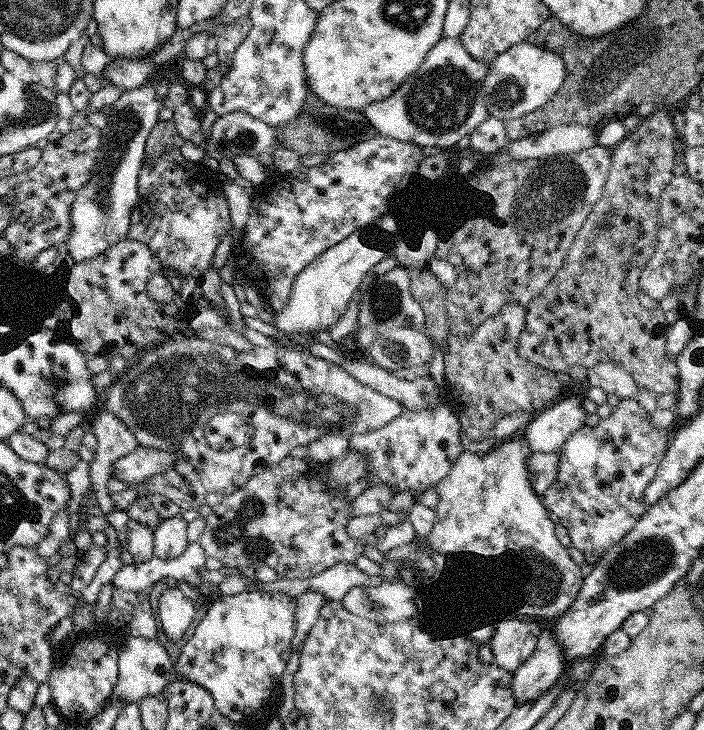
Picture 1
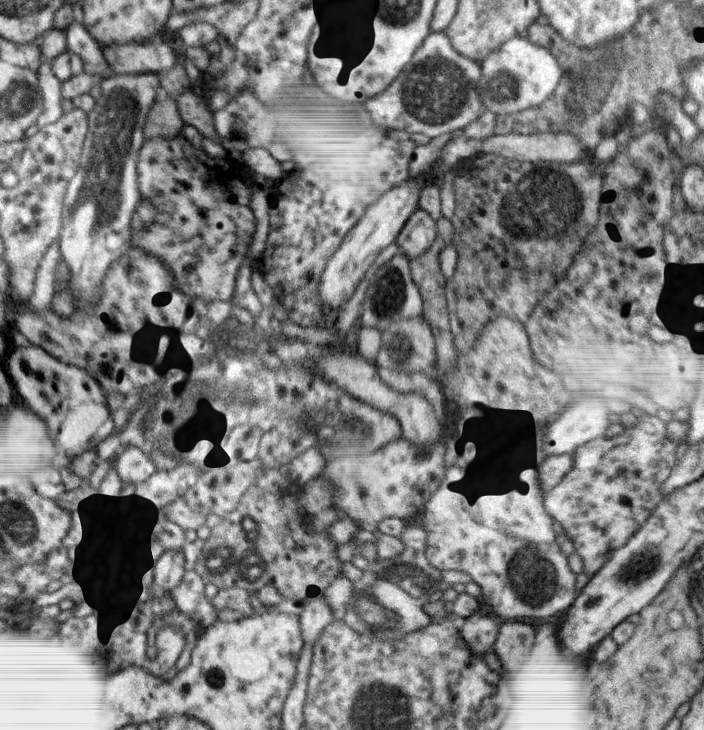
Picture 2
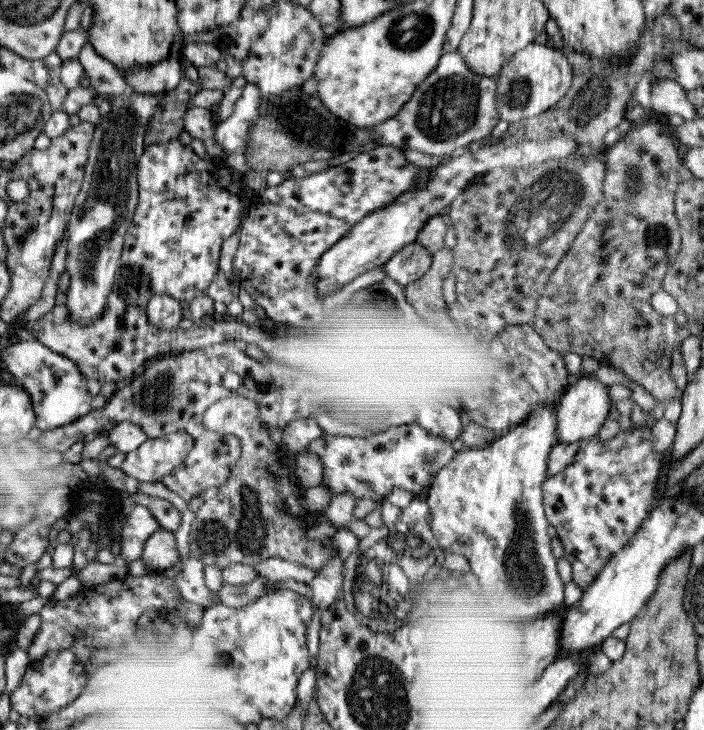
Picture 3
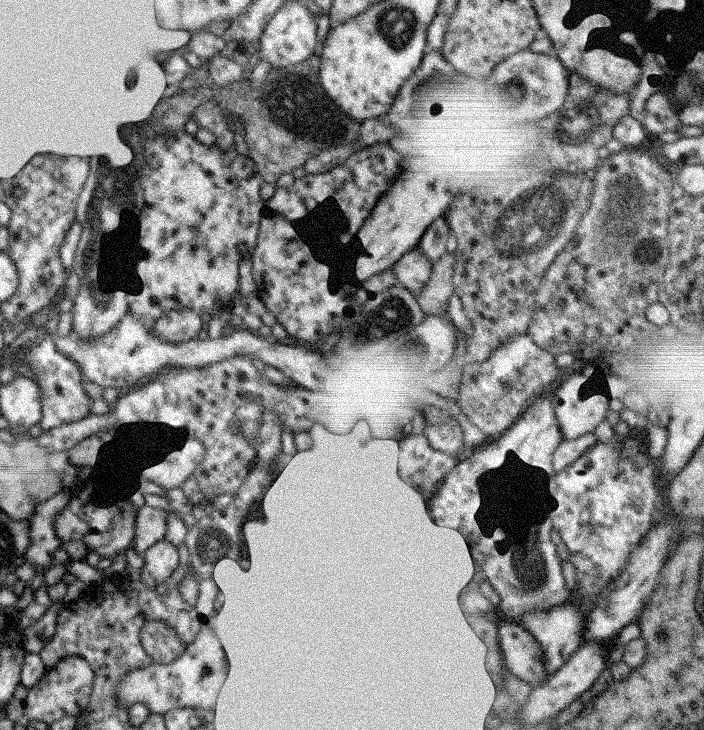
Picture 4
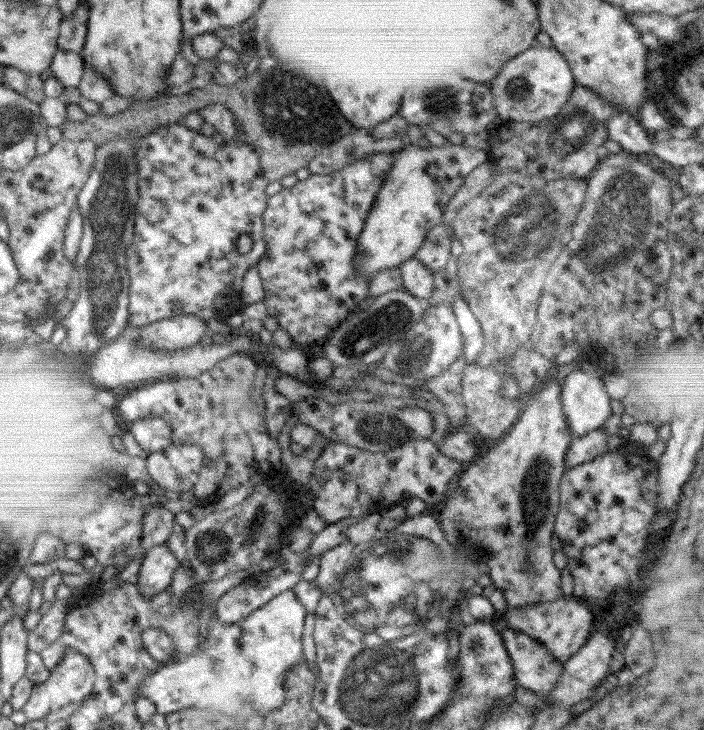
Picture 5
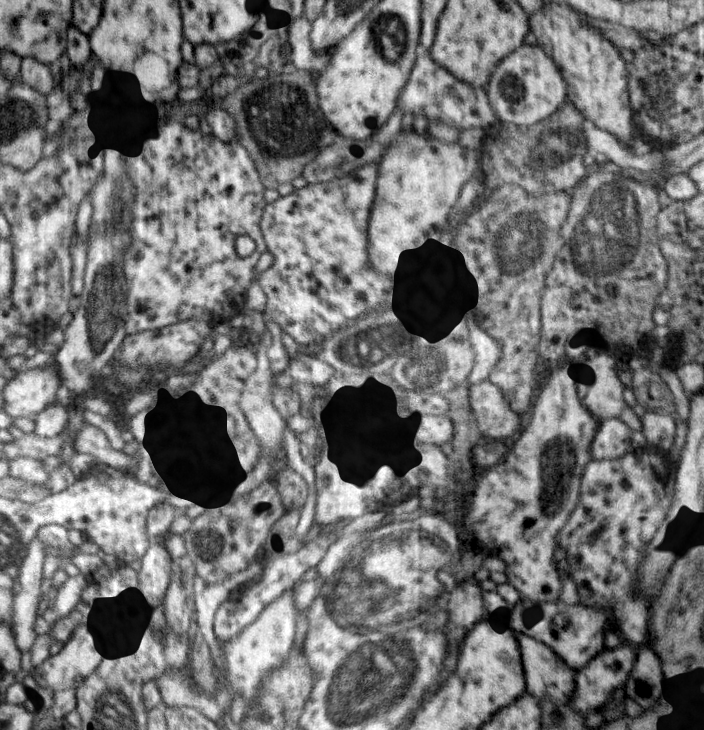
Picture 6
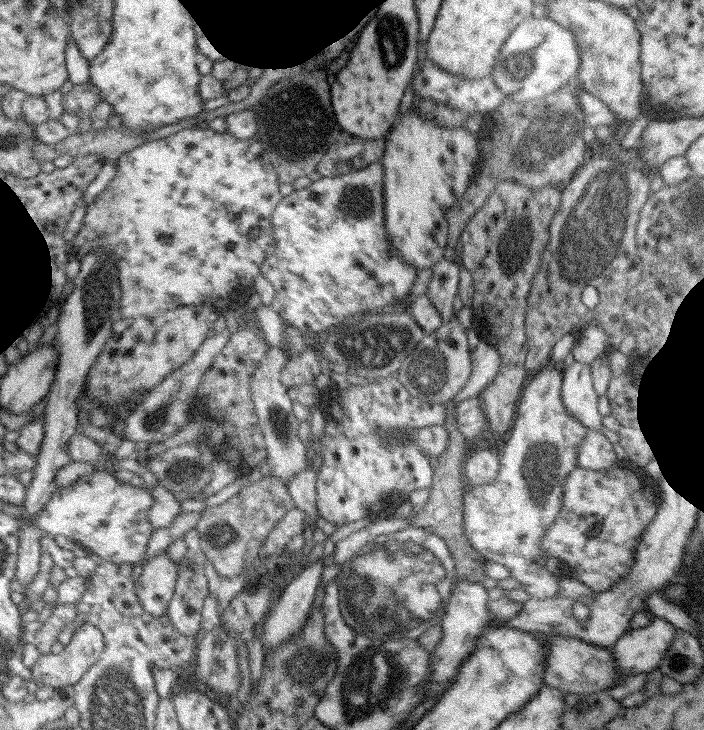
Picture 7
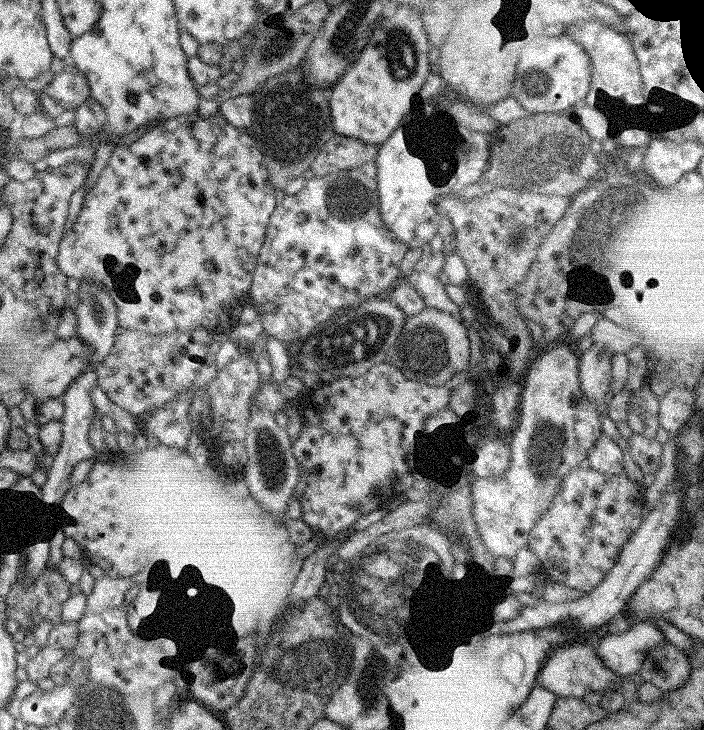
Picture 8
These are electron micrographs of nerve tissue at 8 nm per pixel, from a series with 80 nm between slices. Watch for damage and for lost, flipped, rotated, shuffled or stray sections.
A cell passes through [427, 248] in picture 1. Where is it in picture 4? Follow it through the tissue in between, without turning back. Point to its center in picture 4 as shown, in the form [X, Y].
[414, 270]

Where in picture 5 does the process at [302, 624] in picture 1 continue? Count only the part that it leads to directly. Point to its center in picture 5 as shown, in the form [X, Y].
[331, 565]

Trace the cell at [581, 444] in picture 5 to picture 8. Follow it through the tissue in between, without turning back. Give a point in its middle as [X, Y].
[607, 458]

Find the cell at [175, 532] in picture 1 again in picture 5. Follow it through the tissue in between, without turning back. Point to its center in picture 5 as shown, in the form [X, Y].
[156, 574]

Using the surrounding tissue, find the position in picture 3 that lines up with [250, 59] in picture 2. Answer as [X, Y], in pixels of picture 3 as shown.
[252, 76]

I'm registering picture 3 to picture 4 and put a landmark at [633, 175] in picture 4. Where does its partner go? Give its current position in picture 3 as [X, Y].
[640, 158]

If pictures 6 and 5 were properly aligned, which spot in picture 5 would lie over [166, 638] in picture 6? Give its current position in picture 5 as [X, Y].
[169, 644]

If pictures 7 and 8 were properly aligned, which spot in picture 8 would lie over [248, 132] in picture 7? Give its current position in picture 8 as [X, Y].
[237, 124]

